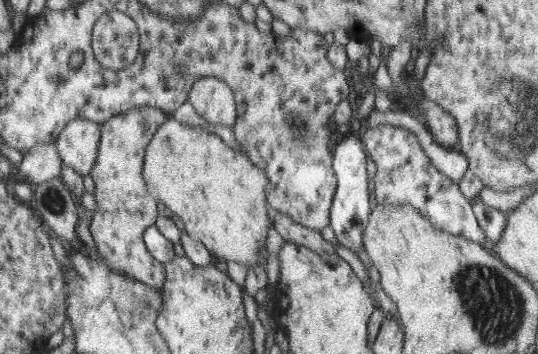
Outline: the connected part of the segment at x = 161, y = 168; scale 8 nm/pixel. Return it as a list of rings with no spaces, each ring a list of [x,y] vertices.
[[[169,116],[167,123],[159,128],[159,131],[152,137],[151,143],[148,144],[148,161],[144,161],[144,177],[148,177],[148,185],[151,185],[152,189],[156,190],[156,196],[158,196],[160,201],[167,207],[168,213],[171,215],[178,215],[182,220],[185,232],[197,238],[198,241],[202,241],[212,256],[222,258],[226,262],[234,261],[240,263],[240,265],[246,265],[248,268],[250,265],[259,264],[260,248],[266,248],[266,237],[268,237],[268,227],[270,227],[268,203],[266,203],[266,185],[268,185],[268,177],[266,177],[265,171],[260,170],[249,156],[240,154],[240,152],[234,150],[232,146],[226,144],[220,136],[209,132],[208,129],[204,129],[200,127],[200,125],[194,126],[176,121],[174,117]]]

